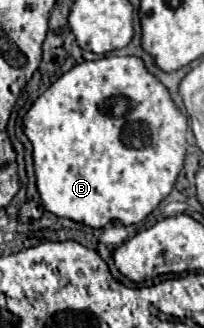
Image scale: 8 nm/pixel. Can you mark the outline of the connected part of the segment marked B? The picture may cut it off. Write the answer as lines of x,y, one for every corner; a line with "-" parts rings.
104,57
84,61
56,79
32,103
22,119
22,129
32,143
36,187
44,209
56,217
102,229
112,221
134,225
168,197
184,165
188,119
138,57

